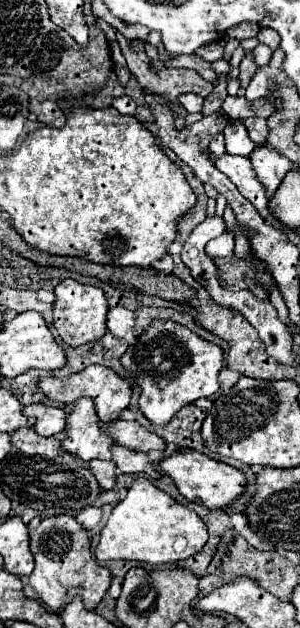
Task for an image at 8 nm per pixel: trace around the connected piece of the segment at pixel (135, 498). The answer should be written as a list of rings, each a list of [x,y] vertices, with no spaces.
[[[137,478],[129,488],[125,500],[113,508],[101,532],[95,556],[97,560],[139,560],[157,566],[165,562],[187,560],[189,556],[197,554],[205,542],[205,522],[193,510],[185,508],[169,494],[155,488],[151,480]]]

